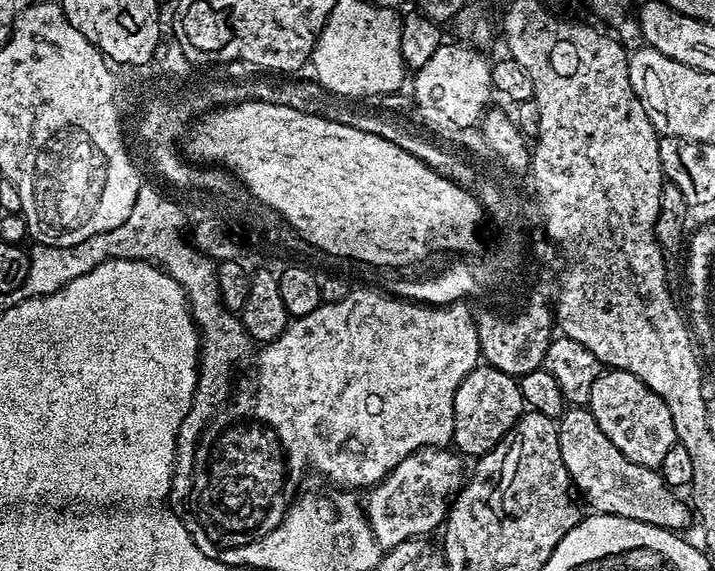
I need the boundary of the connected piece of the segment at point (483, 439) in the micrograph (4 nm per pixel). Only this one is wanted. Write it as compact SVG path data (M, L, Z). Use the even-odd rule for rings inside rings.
M483 362L477 364L474 370L466 374L466 378L462 378L454 394L452 444L455 451L465 457L485 456L487 452L494 450L494 446L498 446L498 442L516 425L518 418L523 416L525 411L526 405L517 377L502 374L502 370Z

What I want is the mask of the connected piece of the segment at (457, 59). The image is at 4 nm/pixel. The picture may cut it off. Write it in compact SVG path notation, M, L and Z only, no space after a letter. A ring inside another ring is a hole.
M442 42L433 57L415 71L412 84L416 108L423 118L421 121L450 134L477 125L494 90L491 61L479 49L462 42L455 43Z

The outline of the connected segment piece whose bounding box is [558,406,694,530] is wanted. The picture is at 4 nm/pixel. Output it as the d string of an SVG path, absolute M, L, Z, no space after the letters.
M569 407L560 417L558 427L562 462L566 462L568 477L582 500L584 495L583 503L592 507L589 509L606 516L621 516L673 530L684 530L680 528L694 520L693 509L676 497L679 495L669 488L659 471L630 462L630 458L620 453L618 446L614 446L614 442L602 434L587 407Z

